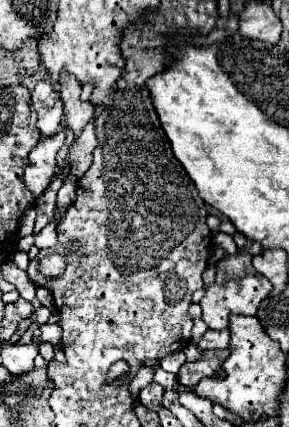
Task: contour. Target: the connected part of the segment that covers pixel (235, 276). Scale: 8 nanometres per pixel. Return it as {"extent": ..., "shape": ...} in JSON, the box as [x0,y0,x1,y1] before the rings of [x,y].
{"extent":[201,251,271,329],"shape":[[[237,251],[235,255],[225,255],[217,263],[217,277],[215,281],[205,289],[205,295],[201,299],[203,309],[203,321],[209,329],[227,329],[229,315],[255,315],[261,301],[269,297],[271,293],[271,281],[257,273],[251,265],[251,253]]]}

